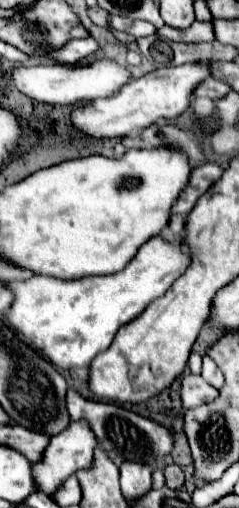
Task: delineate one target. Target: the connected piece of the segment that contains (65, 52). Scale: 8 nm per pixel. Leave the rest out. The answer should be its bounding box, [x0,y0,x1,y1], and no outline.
[53,37,99,65]

